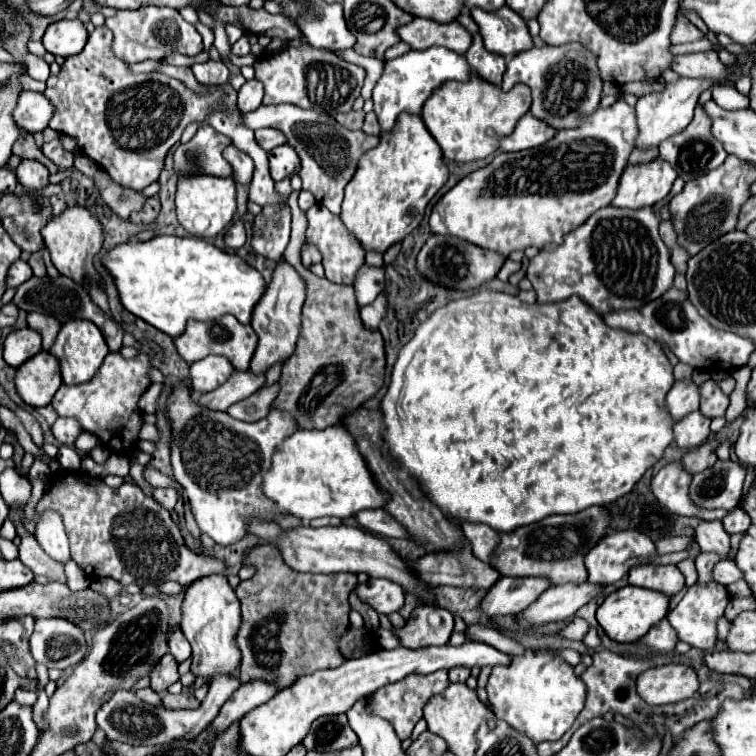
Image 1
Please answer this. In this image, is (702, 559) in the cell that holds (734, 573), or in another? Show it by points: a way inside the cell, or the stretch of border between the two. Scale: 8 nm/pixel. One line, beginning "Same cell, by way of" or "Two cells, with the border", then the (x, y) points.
Two cells, with the border (713, 580), (711, 572), (714, 568), (714, 565), (728, 558)

